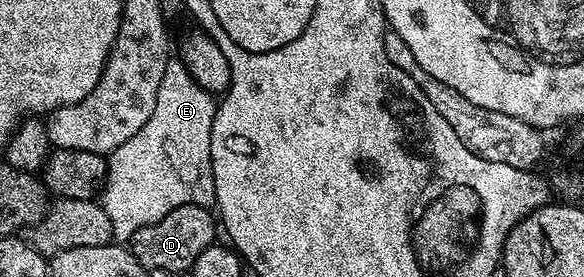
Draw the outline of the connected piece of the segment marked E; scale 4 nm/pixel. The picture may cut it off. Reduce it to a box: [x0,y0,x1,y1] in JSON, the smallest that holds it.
[103,58,216,240]

